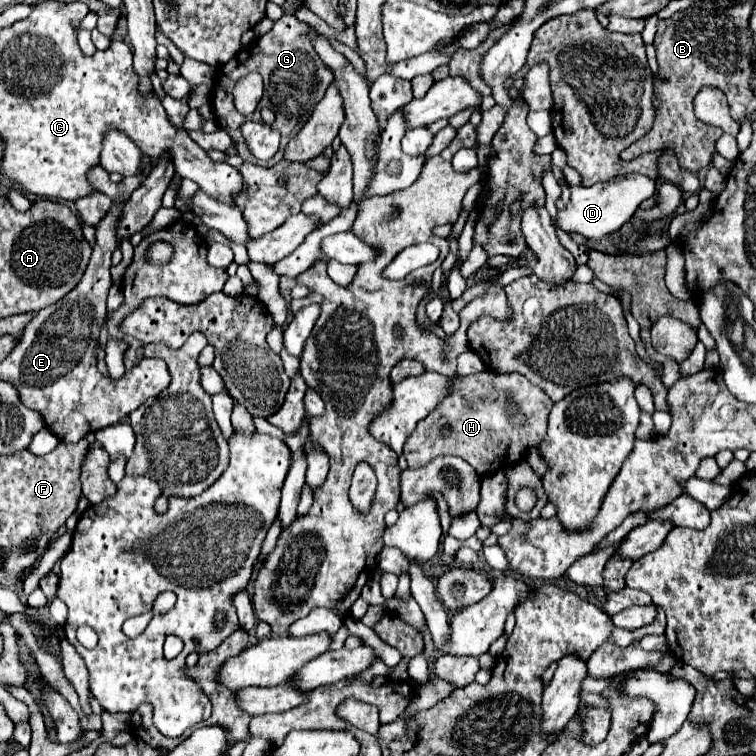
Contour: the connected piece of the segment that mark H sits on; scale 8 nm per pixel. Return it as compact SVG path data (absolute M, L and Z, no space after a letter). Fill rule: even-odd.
M482 371L468 377L456 377L452 391L434 407L434 411L428 413L426 419L418 421L414 433L406 439L404 445L404 457L408 461L410 469L418 469L426 465L432 457L438 455L456 455L468 461L478 475L492 475L498 469L506 469L508 465L514 465L522 461L528 447L536 447L538 441L542 441L542 435L546 435L546 415L552 409L550 397L542 393L536 385L530 385L526 377L518 373L506 373L498 375L494 371ZM506 389L514 393L514 401L518 401L518 407L522 409L526 417L526 425L522 429L514 429L510 421L506 421L504 413L504 395ZM448 427L448 435L442 435L442 429Z

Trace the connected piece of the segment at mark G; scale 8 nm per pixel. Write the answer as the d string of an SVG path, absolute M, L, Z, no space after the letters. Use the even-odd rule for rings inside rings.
M286 13L274 23L274 27L266 35L258 37L258 41L252 47L242 49L234 59L230 59L226 65L222 65L216 71L216 83L214 83L214 91L212 91L214 115L218 117L218 125L232 137L238 157L242 157L244 161L252 159L250 153L246 151L246 145L244 145L244 139L240 133L240 125L244 121L262 121L260 111L264 107L268 107L276 113L272 127L276 127L282 133L280 149L272 159L258 161L258 165L262 165L262 167L272 167L282 159L282 149L284 149L286 141L290 141L290 137L294 137L294 133L298 133L302 129L302 125L308 121L310 113L314 111L314 107L318 105L318 101L324 97L326 89L330 87L330 81L332 81L330 69L326 69L326 65L322 65L322 61L318 61L314 49L310 49L310 41L306 41L306 29L312 29L312 27L308 23L298 21L294 15ZM250 71L258 71L264 77L264 97L252 115L234 117L236 111L232 105L232 87L240 77L244 77Z

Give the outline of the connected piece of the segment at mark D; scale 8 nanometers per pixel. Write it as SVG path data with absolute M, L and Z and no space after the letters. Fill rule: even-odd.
M638 173L620 175L606 183L596 183L592 187L572 187L570 203L566 203L566 207L556 213L554 227L562 229L564 233L580 233L586 239L600 239L612 231L618 231L626 221L630 221L638 205L654 193L656 181Z

